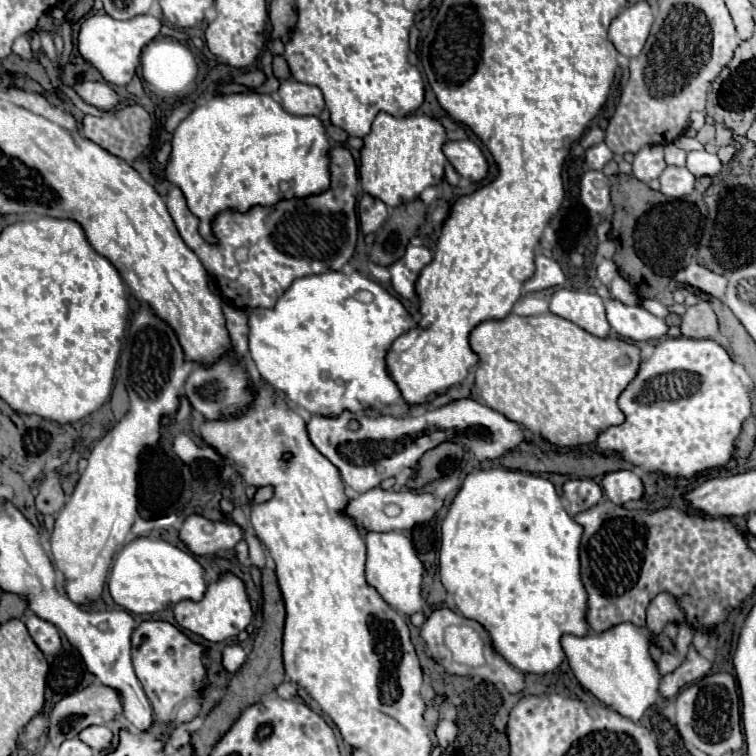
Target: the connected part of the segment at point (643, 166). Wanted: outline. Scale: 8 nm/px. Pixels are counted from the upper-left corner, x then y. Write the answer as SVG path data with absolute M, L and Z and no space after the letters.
M647 145L635 153L633 175L643 183L657 179L665 167L667 163L663 159L663 145Z

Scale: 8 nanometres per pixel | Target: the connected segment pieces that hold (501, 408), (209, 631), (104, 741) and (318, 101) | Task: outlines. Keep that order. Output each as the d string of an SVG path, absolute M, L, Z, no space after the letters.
M511 313L503 321L485 321L471 331L471 349L481 359L481 367L475 371L481 401L493 411L503 413L509 421L519 423L527 431L537 433L559 447L593 443L605 429L621 425L625 415L619 409L617 399L635 379L641 365L637 345L615 337L595 337L553 313L539 317L519 317Z
M225 575L219 583L209 585L205 597L199 603L193 603L193 601L177 603L173 613L175 613L175 621L179 629L189 631L201 637L203 641L211 641L211 643L237 637L251 623L251 617L253 617L253 611L251 611L247 593L245 593L245 585L235 575Z
M103 725L101 727L89 727L89 729L83 729L79 733L79 739L83 739L83 743L93 747L95 751L107 751L111 747L113 733Z
M287 79L287 81L281 81L279 95L281 95L281 105L293 115L319 117L319 113L325 109L321 89L313 85L305 85L305 83Z

